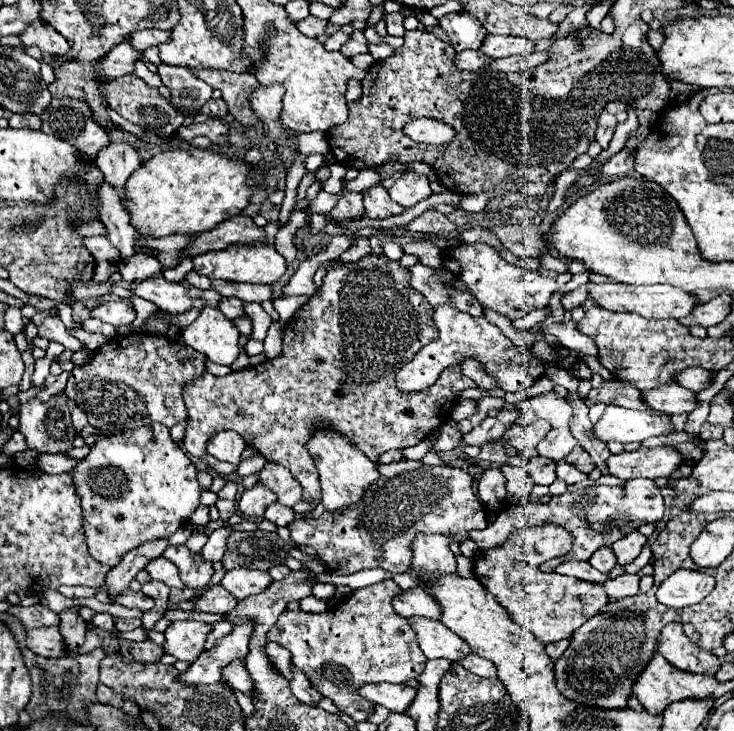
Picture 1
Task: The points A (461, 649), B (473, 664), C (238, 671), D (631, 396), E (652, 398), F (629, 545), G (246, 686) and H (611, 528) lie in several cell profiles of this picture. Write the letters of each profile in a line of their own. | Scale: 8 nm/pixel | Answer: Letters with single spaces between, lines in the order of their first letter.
A
B
C G
D
E
F
H

